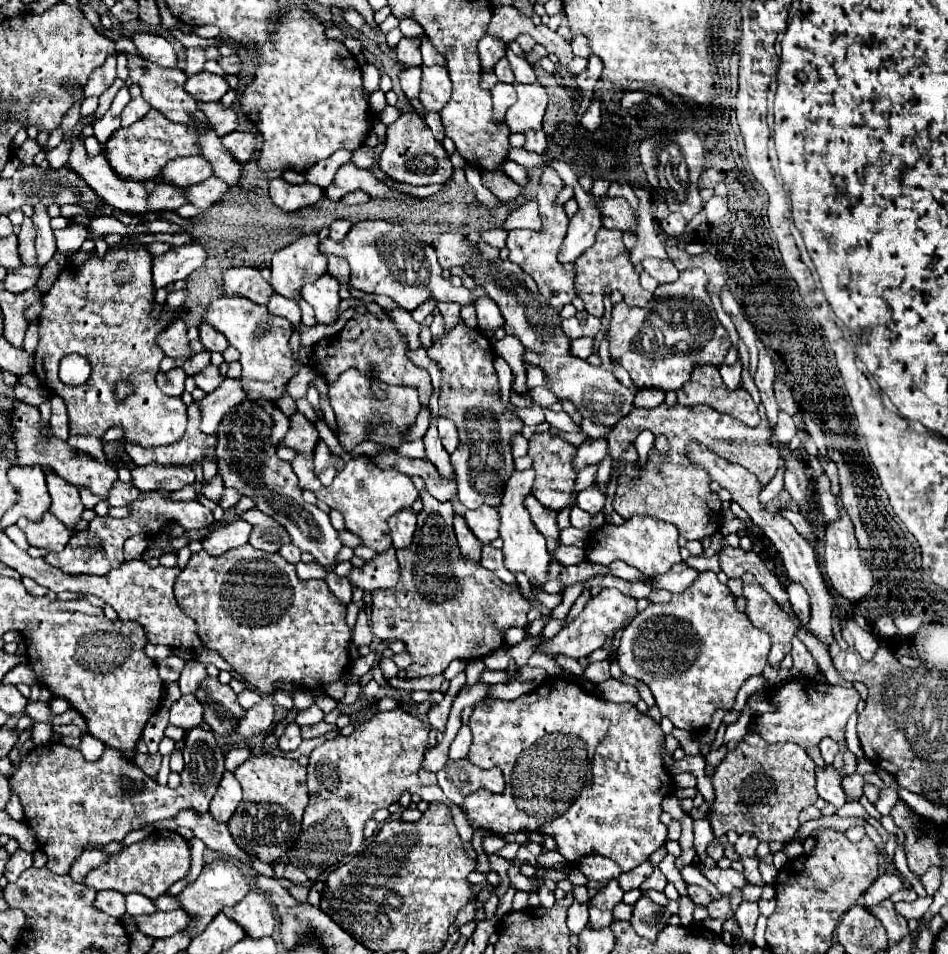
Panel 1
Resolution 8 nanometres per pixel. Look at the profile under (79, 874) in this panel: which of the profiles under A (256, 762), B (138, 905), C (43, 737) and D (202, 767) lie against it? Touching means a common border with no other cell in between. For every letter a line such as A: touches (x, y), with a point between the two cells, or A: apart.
A: apart
B: apart
C: apart
D: touches (72, 863)

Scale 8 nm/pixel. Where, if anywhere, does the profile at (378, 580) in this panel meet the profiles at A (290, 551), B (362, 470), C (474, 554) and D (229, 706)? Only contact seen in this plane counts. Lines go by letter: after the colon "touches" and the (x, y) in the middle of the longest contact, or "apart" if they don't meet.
A: apart
B: touches (384, 550)
C: apart
D: apart

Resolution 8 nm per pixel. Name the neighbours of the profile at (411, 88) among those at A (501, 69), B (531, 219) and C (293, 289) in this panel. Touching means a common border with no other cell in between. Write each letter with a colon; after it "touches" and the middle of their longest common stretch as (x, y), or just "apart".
A: apart
B: apart
C: apart

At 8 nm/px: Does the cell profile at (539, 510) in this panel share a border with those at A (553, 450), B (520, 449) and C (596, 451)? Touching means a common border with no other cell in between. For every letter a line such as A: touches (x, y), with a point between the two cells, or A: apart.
A: touches (542, 503)
B: apart
C: apart

